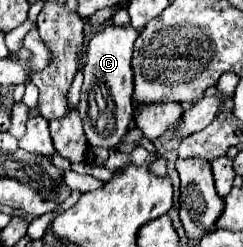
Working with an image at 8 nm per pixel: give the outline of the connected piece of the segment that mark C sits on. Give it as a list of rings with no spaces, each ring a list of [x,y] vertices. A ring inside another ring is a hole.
[[[109,24],[103,30],[99,30],[85,52],[85,82],[81,88],[81,98],[79,98],[79,114],[83,120],[87,144],[93,148],[103,148],[103,150],[113,150],[123,136],[127,134],[127,126],[131,122],[131,112],[133,112],[133,70],[131,70],[131,54],[133,54],[133,42],[139,36],[139,32],[127,24],[127,26],[115,26]],[[107,102],[113,104],[109,112]],[[107,124],[113,124],[113,130],[107,130]]]

